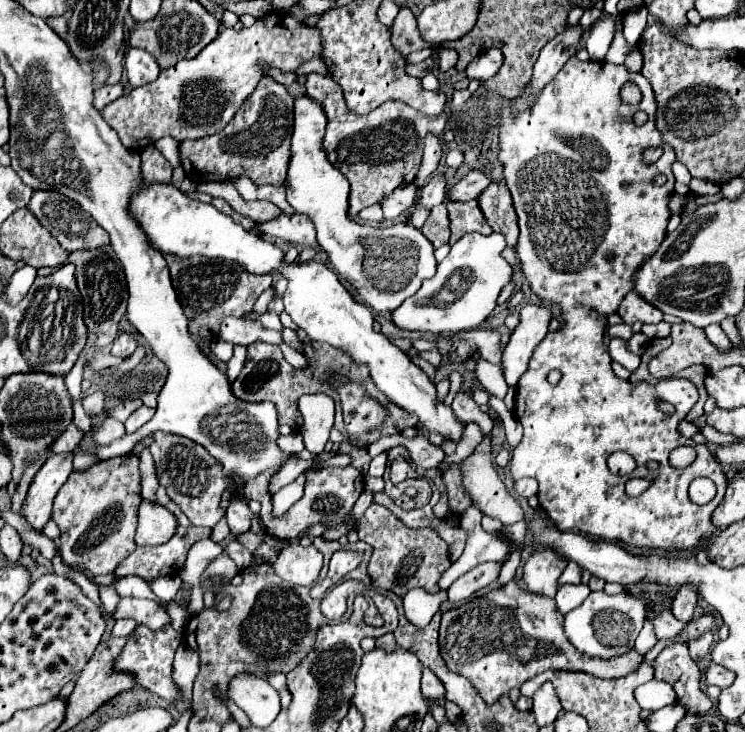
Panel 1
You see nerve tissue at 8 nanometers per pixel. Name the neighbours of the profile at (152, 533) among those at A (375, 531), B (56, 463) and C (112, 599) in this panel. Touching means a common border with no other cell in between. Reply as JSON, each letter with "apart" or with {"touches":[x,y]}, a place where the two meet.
{"A":"apart","B":"apart","C":"apart"}

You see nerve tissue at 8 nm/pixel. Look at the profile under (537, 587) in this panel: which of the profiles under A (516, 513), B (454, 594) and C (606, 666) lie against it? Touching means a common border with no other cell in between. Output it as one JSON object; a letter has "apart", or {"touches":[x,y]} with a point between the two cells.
{"A":"apart","B":"apart","C":{"touches":[535,593]}}

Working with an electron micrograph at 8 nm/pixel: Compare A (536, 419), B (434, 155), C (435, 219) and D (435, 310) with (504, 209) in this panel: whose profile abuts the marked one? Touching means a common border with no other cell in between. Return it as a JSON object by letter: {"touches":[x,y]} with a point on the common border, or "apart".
{"A":{"touches":[514,210]},"B":"apart","C":"apart","D":{"touches":[502,235]}}

